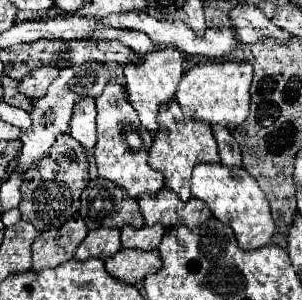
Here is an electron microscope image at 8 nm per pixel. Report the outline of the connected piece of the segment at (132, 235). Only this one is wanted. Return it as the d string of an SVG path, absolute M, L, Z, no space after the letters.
M155 224L151 228L143 226L141 230L135 230L133 226L123 226L121 244L123 248L133 248L133 250L157 250L163 238L163 232L165 228L161 224Z

